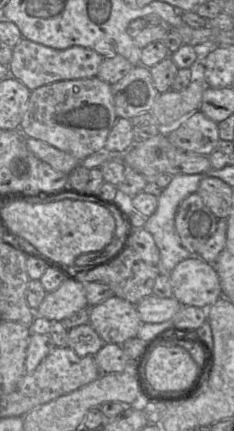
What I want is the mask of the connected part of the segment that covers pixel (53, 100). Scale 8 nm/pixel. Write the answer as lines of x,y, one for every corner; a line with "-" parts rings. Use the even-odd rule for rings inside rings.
96,76
57,81
32,90
20,130
26,137
44,141
83,160
105,148
117,119
111,85

